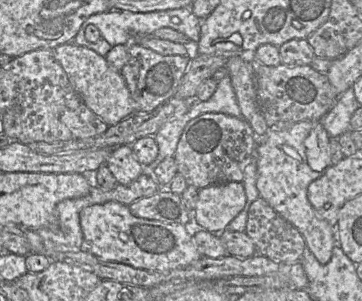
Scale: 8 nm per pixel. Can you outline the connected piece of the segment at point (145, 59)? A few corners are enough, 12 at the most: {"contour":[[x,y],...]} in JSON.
{"contour":[[131,43],[120,73],[135,112],[175,95],[191,58]]}

